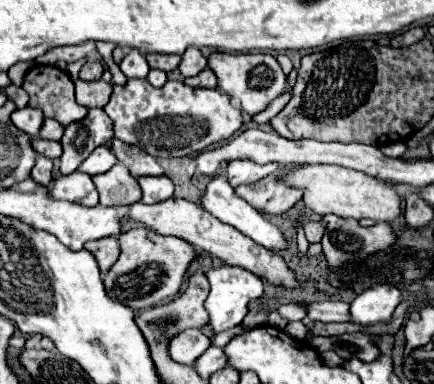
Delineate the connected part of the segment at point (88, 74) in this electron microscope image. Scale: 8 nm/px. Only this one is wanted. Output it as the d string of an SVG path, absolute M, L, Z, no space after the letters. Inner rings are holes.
M87 62L87 64L83 64L83 68L79 72L79 78L83 78L83 80L99 80L101 74L103 74L101 62Z

